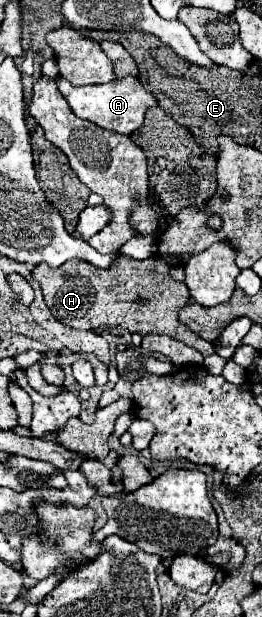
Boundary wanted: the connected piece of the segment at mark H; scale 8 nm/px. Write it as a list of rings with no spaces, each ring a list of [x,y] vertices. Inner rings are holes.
[[[121,254],[117,258],[117,264],[107,270],[93,268],[83,260],[69,260],[57,268],[37,264],[31,274],[41,284],[47,308],[65,326],[77,330],[105,330],[121,326],[141,336],[167,334],[199,350],[203,356],[215,354],[215,346],[211,342],[195,336],[195,332],[179,322],[177,314],[189,302],[189,288],[181,282],[171,280],[169,268],[171,264],[159,256],[137,260]]]

